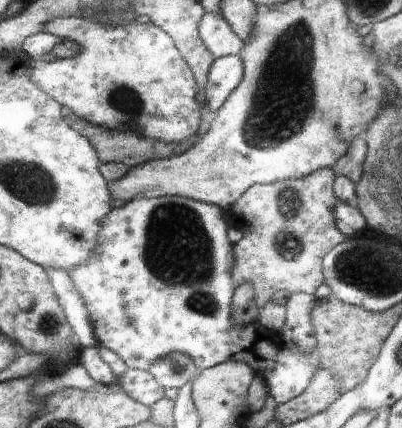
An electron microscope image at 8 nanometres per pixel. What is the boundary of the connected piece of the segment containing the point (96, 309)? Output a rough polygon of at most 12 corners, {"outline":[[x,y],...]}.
{"outline":[[133,199],[69,271],[96,344],[148,371],[243,361],[277,405],[318,350],[232,316],[219,206]]}

